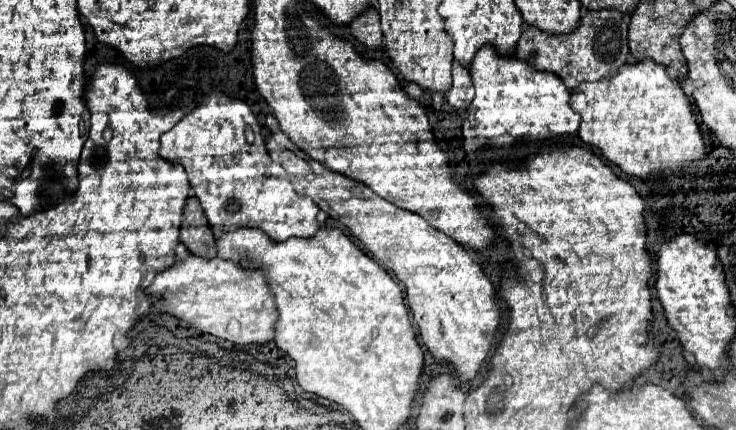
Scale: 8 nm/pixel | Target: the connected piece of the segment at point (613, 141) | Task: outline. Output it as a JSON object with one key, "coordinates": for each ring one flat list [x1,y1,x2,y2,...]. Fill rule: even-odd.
{"coordinates":[[651,58,641,62,625,62,615,76,601,78,597,82,581,82,571,90,569,104,581,114,579,136,585,144,599,148,601,154,617,164,625,174,647,178,659,170,679,170,687,162,697,162,703,158,703,138,699,124,693,116,689,98,685,96,681,84,669,76,669,68,657,64]]}

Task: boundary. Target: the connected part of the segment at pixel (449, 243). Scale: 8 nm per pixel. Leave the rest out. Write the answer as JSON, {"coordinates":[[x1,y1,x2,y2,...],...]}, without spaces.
{"coordinates":[[277,128,267,136,267,152,269,156,279,162,287,170,287,178,291,180,297,194,311,198,325,214,339,220,349,228,349,232,371,252,371,256,385,268,391,270,393,276,405,286,407,304,413,312,413,320,419,326,419,334,423,344,429,348,429,352,437,360,447,360,453,364,455,374,461,382,473,380,477,370,481,368,483,360,487,358,495,330,499,328,499,308,495,304,495,288,489,282,489,278,483,274,481,266,465,252,463,246,457,246,453,238,443,234,441,230,435,230,415,212,397,208,393,202,387,202,385,198,377,196,369,186,363,182,357,182,353,178,345,178,341,172,333,172,319,160,309,158,309,154,301,152,289,138]]}

